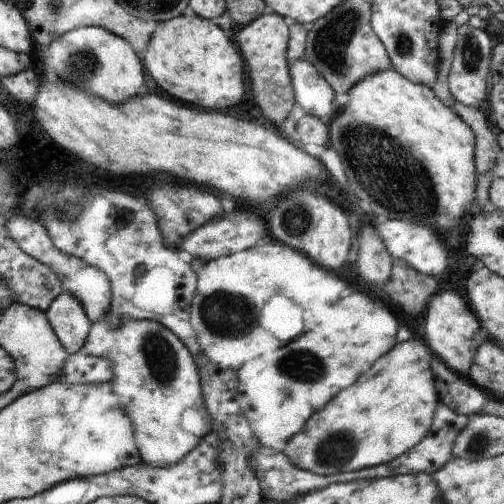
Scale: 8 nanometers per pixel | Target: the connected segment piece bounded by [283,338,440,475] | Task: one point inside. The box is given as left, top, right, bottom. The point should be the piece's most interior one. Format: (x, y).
(387, 412)

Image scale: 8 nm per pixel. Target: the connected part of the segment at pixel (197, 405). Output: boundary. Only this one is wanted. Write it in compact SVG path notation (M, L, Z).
M107 316L98 322L91 323L90 336L86 344L80 350L85 358L110 357L114 361L114 376L110 382L115 386L115 391L119 394L124 410L134 423L136 438L140 438L140 451L142 462L155 467L167 467L177 462L183 461L184 457L192 452L203 440L203 433L209 433L212 430L211 416L207 411L206 399L203 397L202 376L199 374L198 364L195 362L191 350L167 327L158 321L142 319L137 321L122 321L118 327L110 327Z

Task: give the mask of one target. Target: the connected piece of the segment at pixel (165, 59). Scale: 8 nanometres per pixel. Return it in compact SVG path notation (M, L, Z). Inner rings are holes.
M182 14L157 24L142 54L144 66L158 86L186 104L206 110L222 110L236 104L244 94L244 62L232 42L213 21Z

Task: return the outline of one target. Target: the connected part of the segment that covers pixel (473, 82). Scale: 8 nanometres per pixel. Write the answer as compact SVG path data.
M463 24L457 28L457 43L453 52L453 61L448 73L449 90L456 101L469 107L480 108L488 96L488 74L491 74L490 60L493 60L492 40L484 29Z

